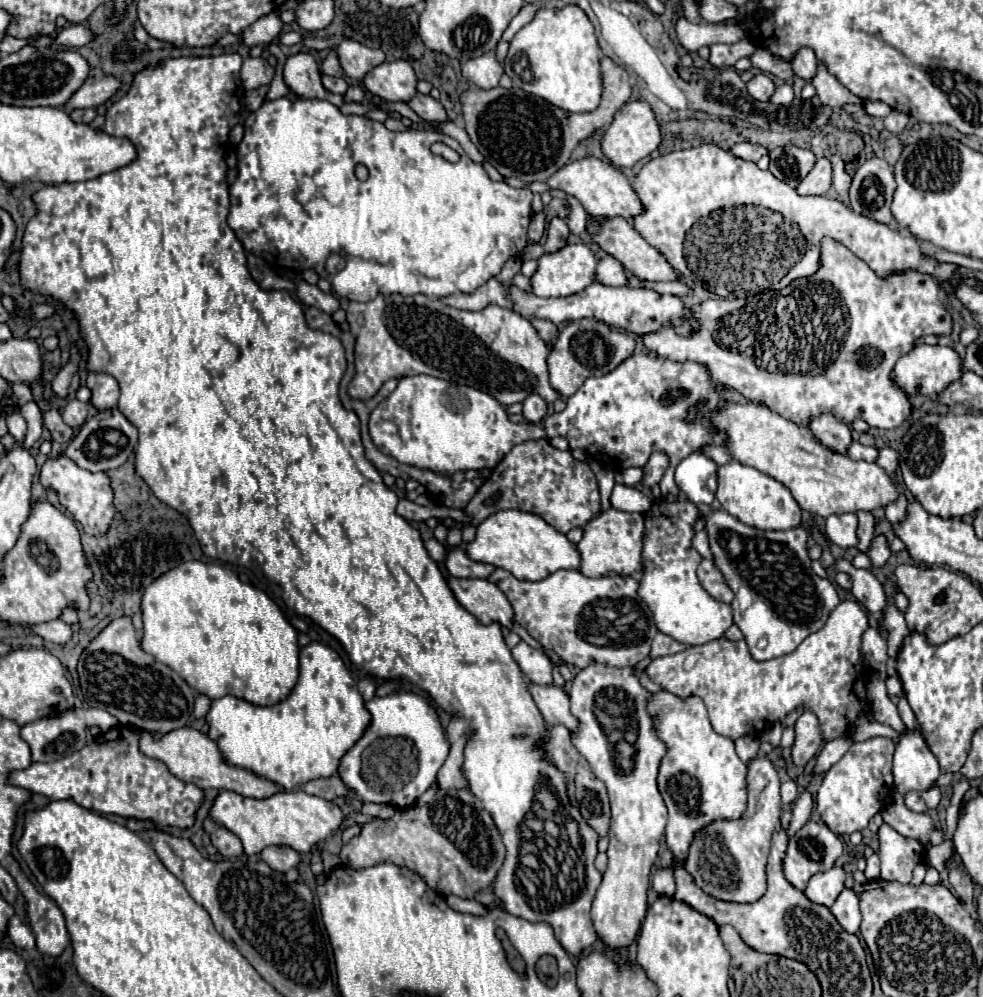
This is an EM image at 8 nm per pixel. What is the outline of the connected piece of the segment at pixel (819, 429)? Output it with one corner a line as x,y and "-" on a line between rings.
822,414
818,418
812,418
810,428
828,450
838,454
848,452
848,446
852,444
850,428
846,424
840,424
832,414

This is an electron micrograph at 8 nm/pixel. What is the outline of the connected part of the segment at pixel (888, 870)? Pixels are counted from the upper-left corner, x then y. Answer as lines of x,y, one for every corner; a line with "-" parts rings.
882,824
880,832
880,882
902,882
910,884
912,870
924,858
924,846
914,840
898,834
888,824

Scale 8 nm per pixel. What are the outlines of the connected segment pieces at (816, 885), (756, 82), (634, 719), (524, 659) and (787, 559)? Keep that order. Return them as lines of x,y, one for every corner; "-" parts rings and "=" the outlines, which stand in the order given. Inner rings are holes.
832,866
830,870
824,870
824,872
818,872
810,878
804,894
816,902
816,904
822,904
822,906
832,906
836,896
842,892
844,888
844,870
840,866
=
754,74
750,82
746,82
746,88
748,92
756,98
756,100
768,100
774,92
774,84
772,80
766,76
766,74
=
590,664
588,668
576,674
568,696
570,696
570,710
580,720
580,728
572,736
572,742
578,748
578,752
588,760
590,770
606,784
610,810
612,810
612,822
610,822
610,834
608,834
610,838
608,868
604,872
602,884
592,904
592,922
594,922
594,930
598,938
606,946
610,946
612,950
624,950
636,940
640,932
640,924
648,908
646,894
650,886
650,872
658,858
660,840
664,836
664,828
668,820
664,800
656,784
656,768
660,764
660,756
664,756
664,744
656,740
656,732
652,732
652,716
648,716
644,708
650,692
640,686
638,676
634,674
632,668
612,668
604,664
=
518,642
512,648
512,656
530,682
552,684
552,664
544,652
530,648
526,642
=
712,510
704,514
704,520
714,560
724,572
726,584
746,584
750,590
750,604
742,606
734,598
732,610
734,624
742,630
750,654
756,660
784,656
824,626
824,620
828,620
840,598
828,578
812,572
806,550
808,532
802,526
790,530
758,530
742,524
724,510

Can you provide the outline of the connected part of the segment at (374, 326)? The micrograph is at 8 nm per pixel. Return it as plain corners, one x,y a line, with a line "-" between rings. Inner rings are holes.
380,294
370,302
350,302
346,320
350,332
356,336
356,376
348,386
352,398
368,400
386,380
414,374
428,374
442,380
452,378
456,384
488,392
502,406
522,402
524,396
532,392
540,394
546,402
560,398
548,384
548,348
544,340
530,320
516,316
516,312
508,308
490,304
484,310
470,312
450,308
440,300
428,300
428,296
422,294

